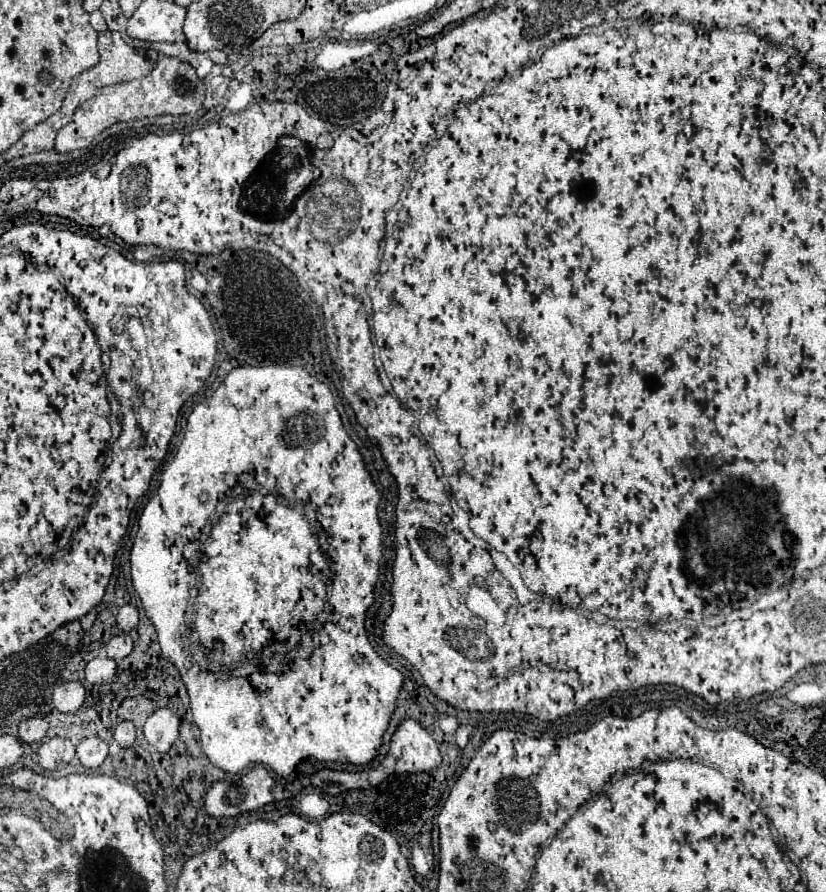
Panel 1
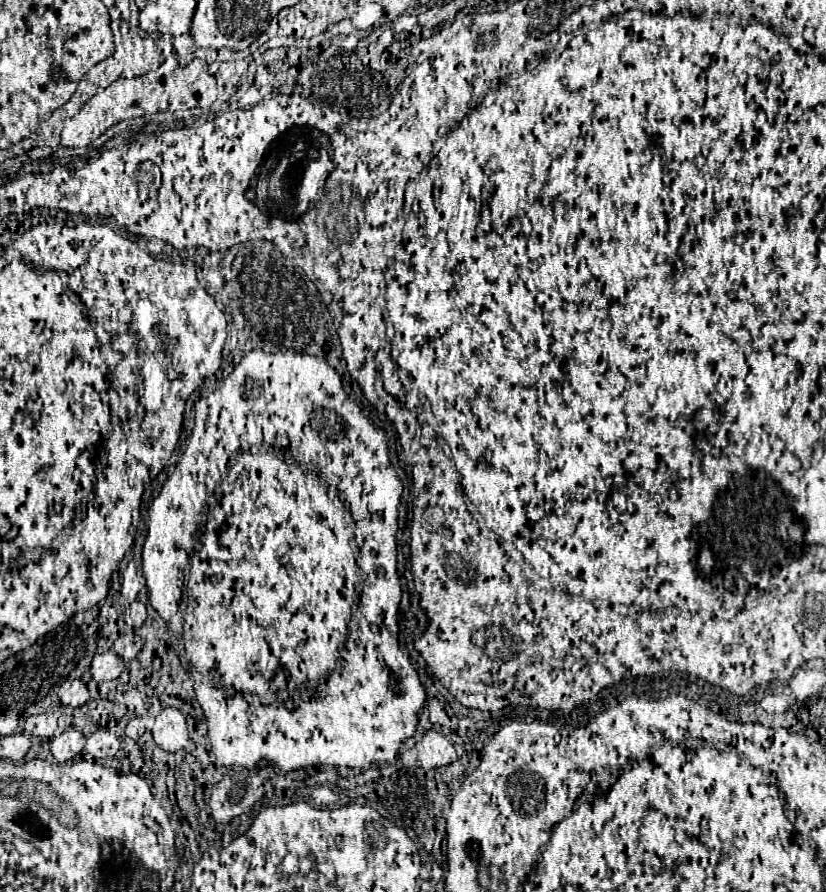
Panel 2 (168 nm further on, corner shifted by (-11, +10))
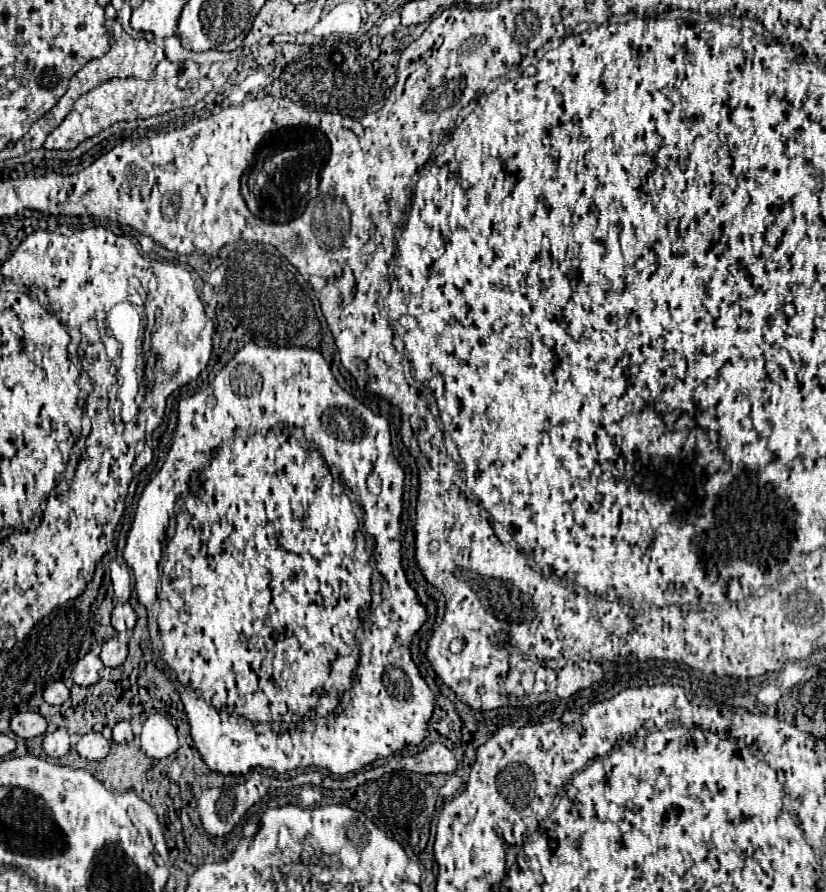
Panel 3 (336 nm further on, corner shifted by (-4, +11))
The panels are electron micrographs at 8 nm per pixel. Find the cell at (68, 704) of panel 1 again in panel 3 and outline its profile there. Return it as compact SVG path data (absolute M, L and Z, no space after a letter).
M54 681L44 689L44 701L50 705L62 705L68 697L70 697L70 691L62 681Z

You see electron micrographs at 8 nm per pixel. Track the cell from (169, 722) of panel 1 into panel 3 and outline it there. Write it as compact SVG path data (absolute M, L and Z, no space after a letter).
M160 713L150 715L142 725L140 745L142 751L152 759L172 757L178 749L178 737L174 725Z

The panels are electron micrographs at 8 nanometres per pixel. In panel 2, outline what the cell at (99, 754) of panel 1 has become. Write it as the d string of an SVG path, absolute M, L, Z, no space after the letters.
M105 732L105 734L91 734L85 740L85 752L89 756L93 756L95 760L101 758L113 758L119 750L119 738L113 732Z

